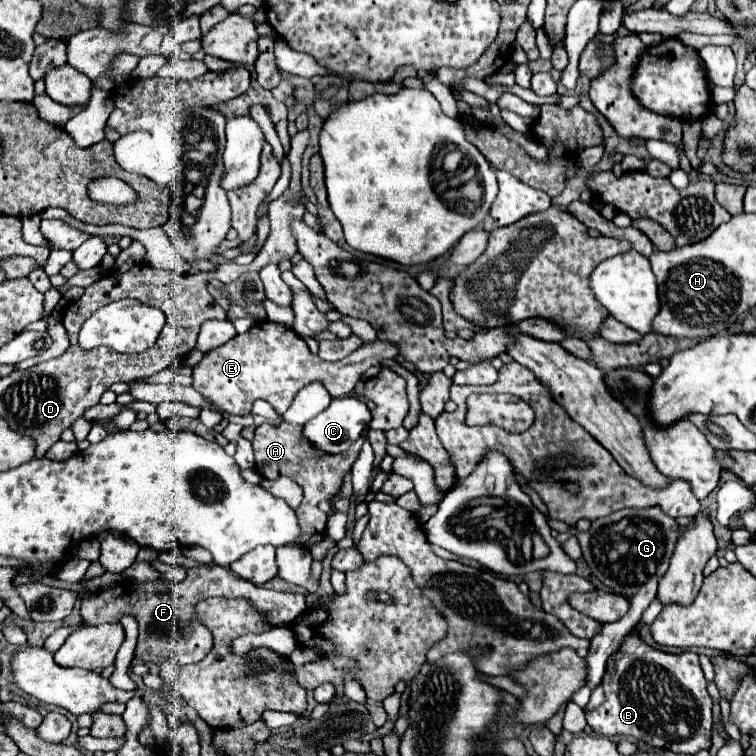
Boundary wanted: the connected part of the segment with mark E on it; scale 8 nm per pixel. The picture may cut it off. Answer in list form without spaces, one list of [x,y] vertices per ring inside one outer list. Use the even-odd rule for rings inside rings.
[[[265,320],[255,324],[249,332],[237,334],[227,344],[205,354],[193,368],[193,388],[201,392],[211,404],[229,414],[249,414],[253,402],[259,398],[267,400],[277,410],[277,414],[283,414],[291,406],[295,394],[307,384],[321,382],[331,396],[345,392],[349,394],[367,368],[377,366],[383,358],[395,358],[397,354],[399,348],[395,344],[375,340],[363,344],[343,360],[325,362],[319,356],[313,356],[305,340],[299,338],[291,328]]]

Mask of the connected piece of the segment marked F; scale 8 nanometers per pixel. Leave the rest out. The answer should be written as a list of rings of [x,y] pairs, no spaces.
[[[227,566],[213,568],[191,568],[183,582],[169,588],[169,582],[157,578],[153,582],[133,582],[123,580],[113,588],[93,592],[81,602],[81,618],[85,624],[99,626],[105,622],[119,622],[125,614],[131,614],[139,624],[139,642],[135,658],[141,662],[161,664],[165,658],[173,658],[179,666],[203,660],[213,648],[213,634],[199,622],[195,606],[207,598],[245,598],[255,604],[259,612],[267,612],[267,622],[275,626],[285,626],[305,612],[305,594],[285,594],[251,584],[249,580],[237,578]]]

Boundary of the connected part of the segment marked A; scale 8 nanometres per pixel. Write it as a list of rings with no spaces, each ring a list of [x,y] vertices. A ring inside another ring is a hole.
[[[281,422],[279,426],[261,424],[255,430],[255,438],[251,444],[253,444],[253,452],[255,452],[257,472],[263,478],[287,476],[293,482],[297,482],[305,492],[301,506],[295,510],[297,518],[299,518],[299,526],[301,526],[301,538],[299,538],[299,542],[295,542],[295,546],[311,548],[317,540],[321,540],[325,536],[327,514],[321,512],[317,508],[317,504],[321,500],[331,500],[333,496],[339,494],[339,490],[343,486],[343,478],[349,474],[353,462],[357,460],[357,454],[359,454],[364,441],[365,439],[361,436],[344,453],[337,454],[337,456],[327,456],[327,454],[321,454],[317,448],[313,448],[303,438],[299,424],[289,424],[289,422]]]

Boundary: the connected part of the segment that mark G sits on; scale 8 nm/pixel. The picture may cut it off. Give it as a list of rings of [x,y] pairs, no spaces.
[[[647,508],[647,510],[617,510],[609,516],[603,516],[599,520],[591,522],[591,528],[587,532],[577,532],[577,528],[569,528],[567,536],[575,536],[581,544],[583,558],[587,566],[591,568],[593,576],[603,582],[611,592],[621,594],[629,600],[629,612],[611,624],[603,624],[601,632],[591,638],[591,648],[587,654],[587,686],[583,686],[579,692],[573,694],[573,702],[581,708],[589,702],[591,690],[601,682],[607,666],[607,658],[623,644],[623,638],[627,632],[633,630],[633,626],[641,620],[641,614],[647,610],[647,606],[653,602],[657,594],[657,584],[661,576],[669,568],[671,554],[675,550],[675,544],[681,536],[681,528],[675,522],[675,518],[663,514],[659,508]]]

